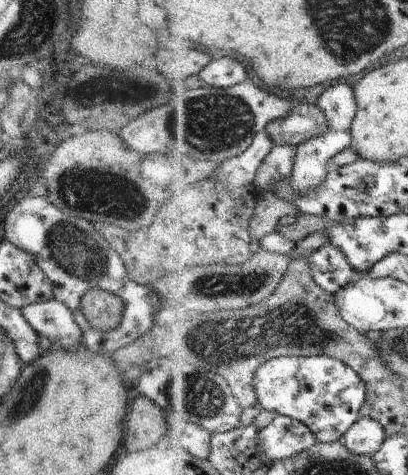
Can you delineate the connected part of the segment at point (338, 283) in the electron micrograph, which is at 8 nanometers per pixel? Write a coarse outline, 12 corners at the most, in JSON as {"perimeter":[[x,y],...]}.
{"perimeter":[[331,243],[309,254],[314,277],[338,293],[361,276]]}

